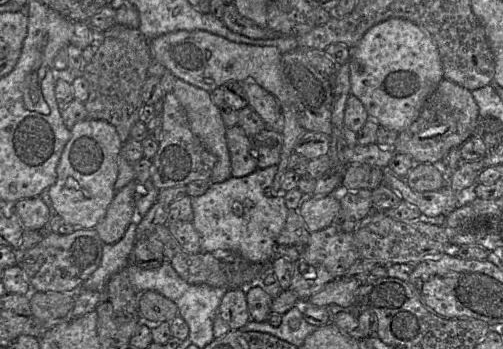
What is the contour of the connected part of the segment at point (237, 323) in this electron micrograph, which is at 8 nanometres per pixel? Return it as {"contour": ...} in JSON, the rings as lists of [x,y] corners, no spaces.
{"contour":[[[227,289],[221,299],[217,314],[228,324],[230,331],[238,330],[250,321],[245,289]]]}

